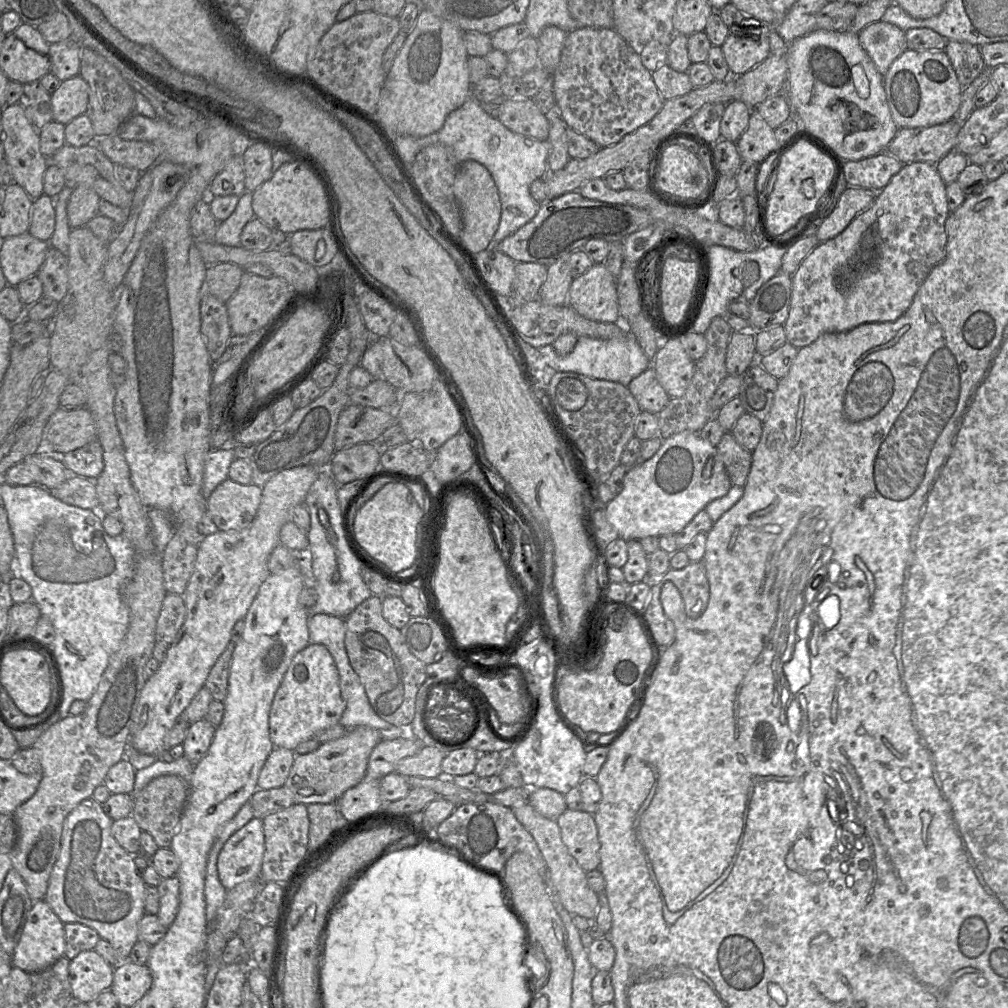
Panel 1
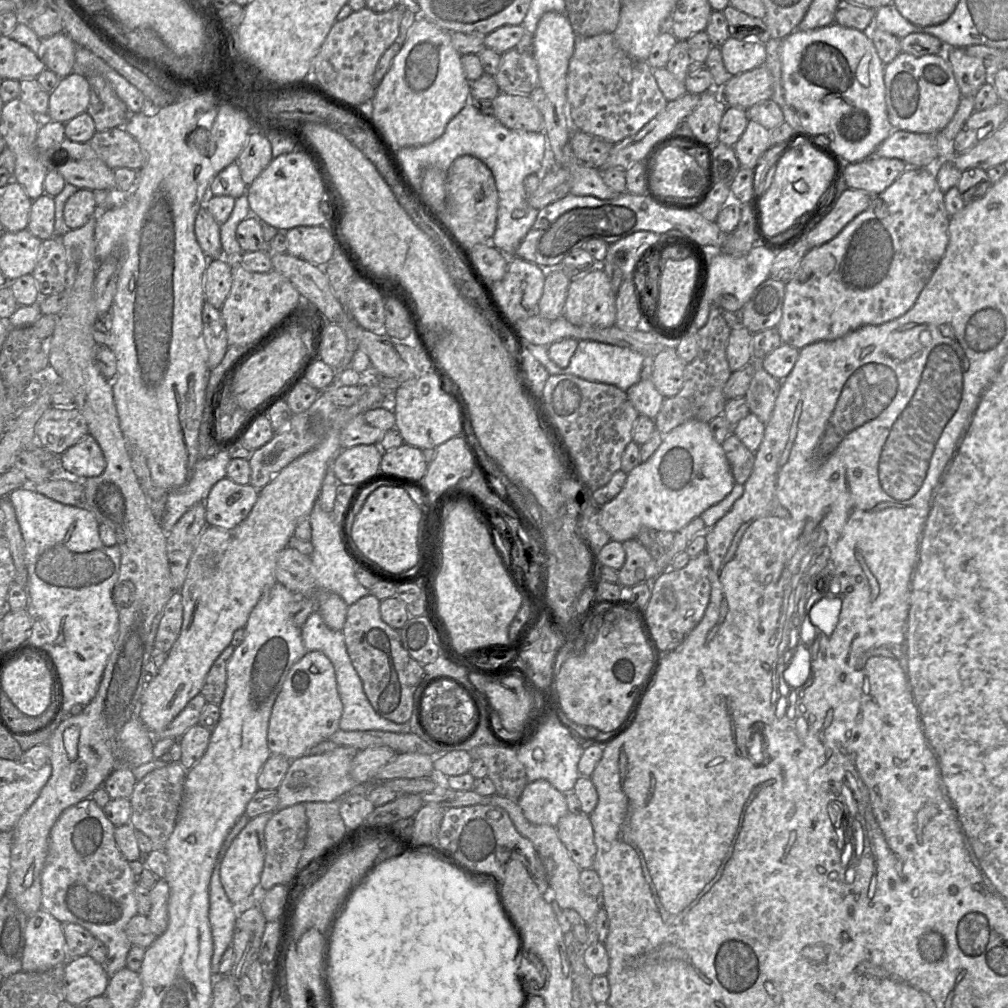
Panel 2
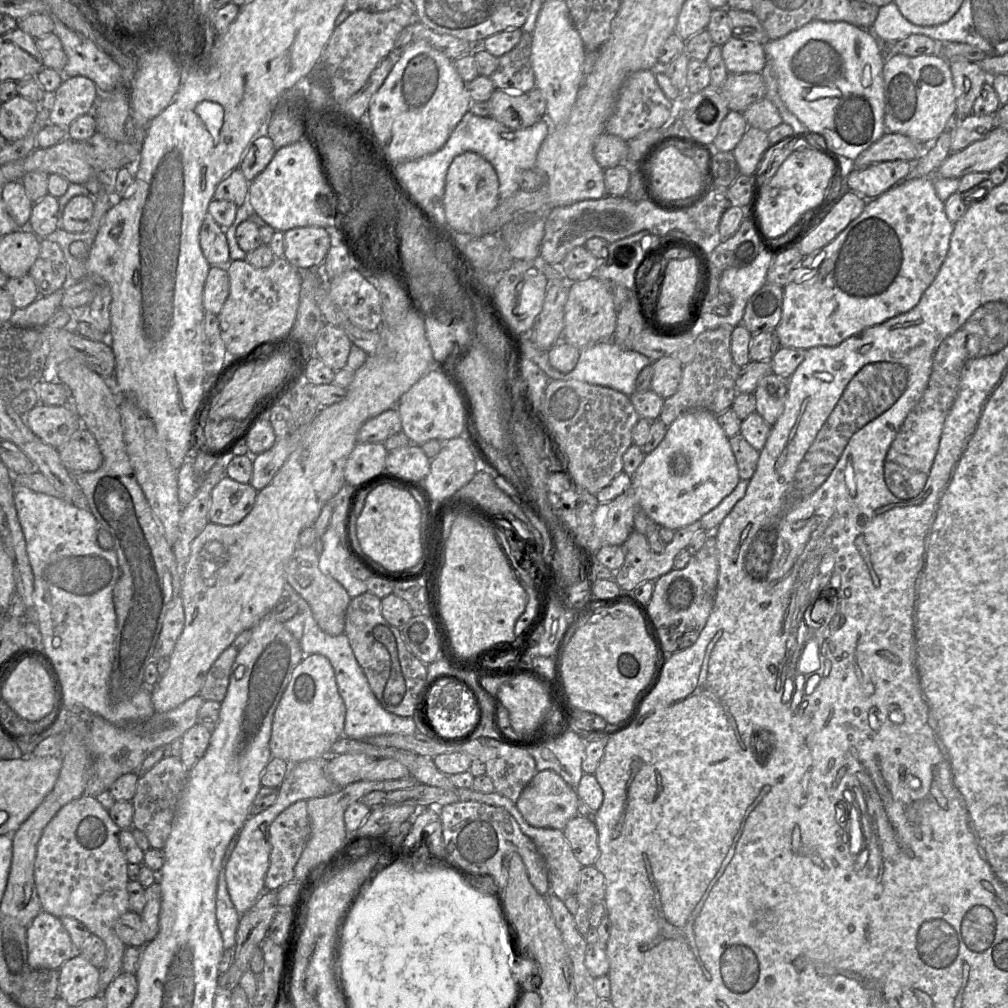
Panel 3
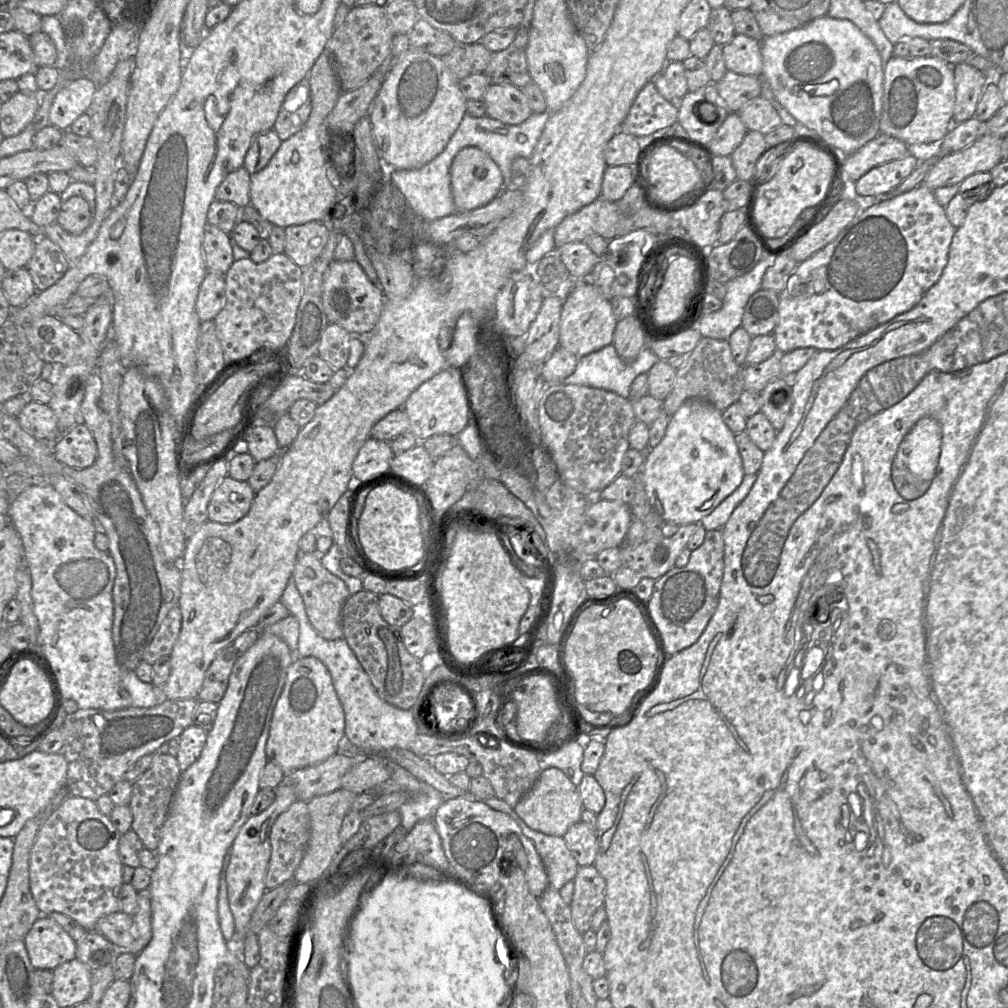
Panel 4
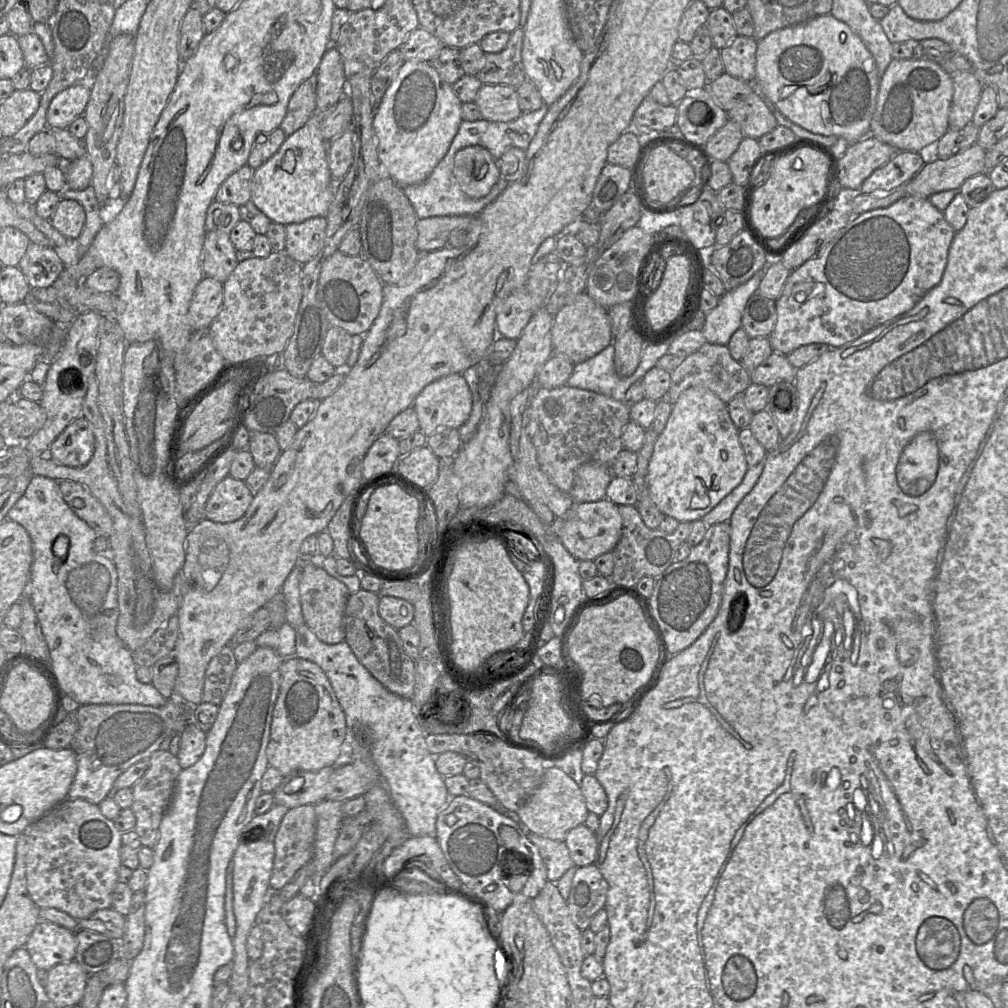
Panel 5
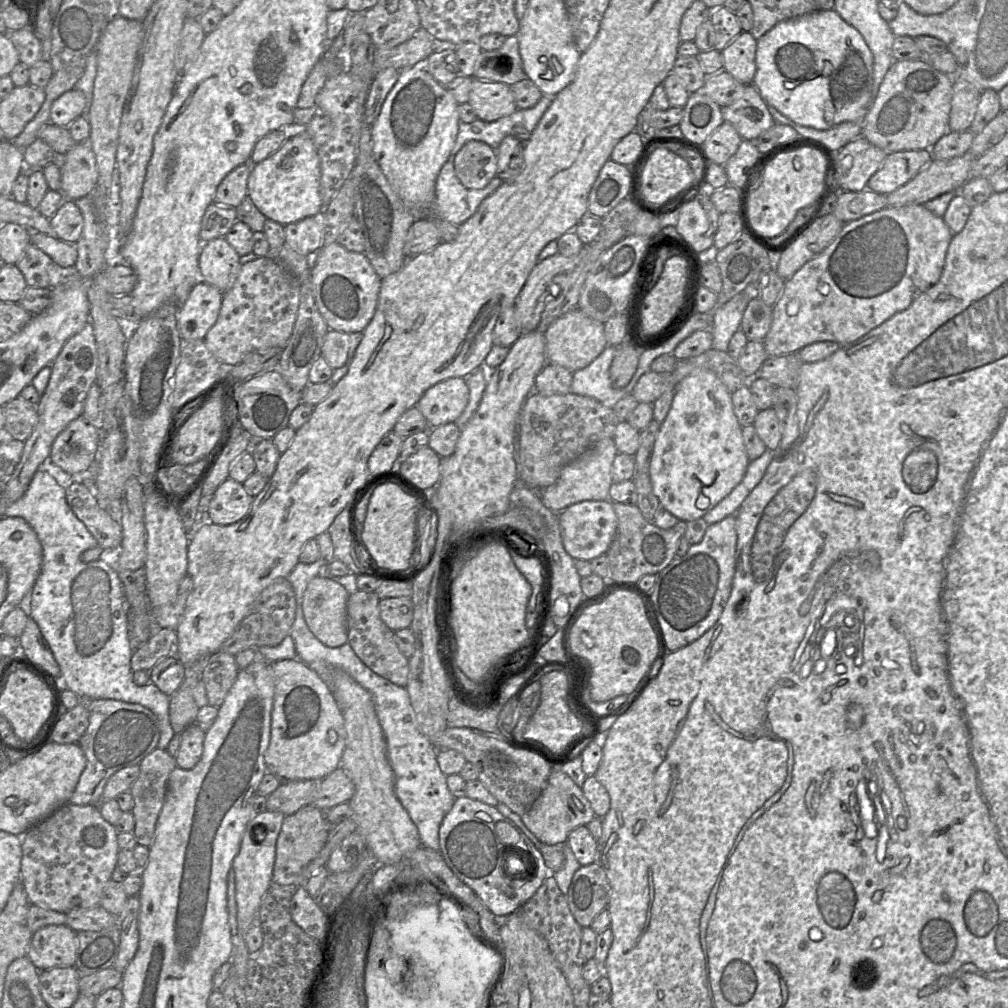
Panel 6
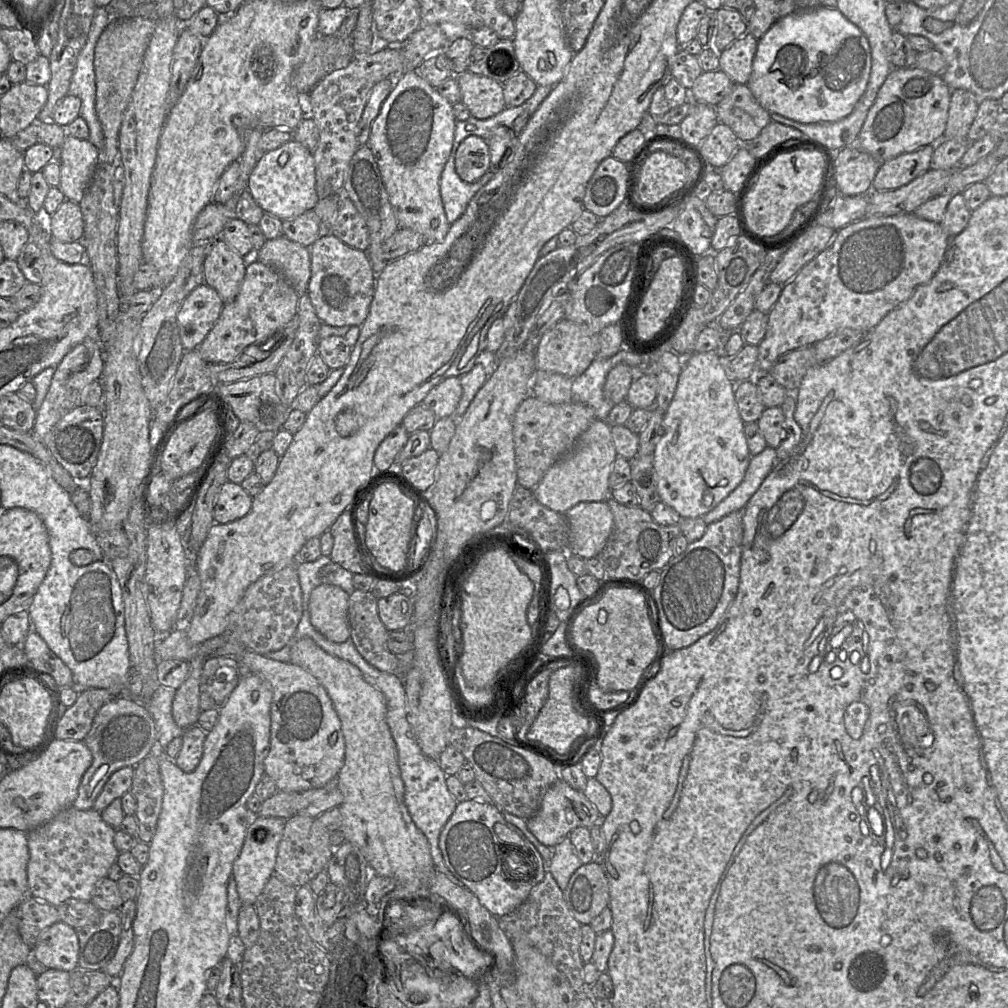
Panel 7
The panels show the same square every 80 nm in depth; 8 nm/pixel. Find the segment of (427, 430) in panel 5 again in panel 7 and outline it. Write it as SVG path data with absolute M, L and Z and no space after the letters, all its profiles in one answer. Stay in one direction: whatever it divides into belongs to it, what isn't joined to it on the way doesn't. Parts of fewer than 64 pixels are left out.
M449 377L432 388L422 401L438 419L452 417L463 394L459 377Z

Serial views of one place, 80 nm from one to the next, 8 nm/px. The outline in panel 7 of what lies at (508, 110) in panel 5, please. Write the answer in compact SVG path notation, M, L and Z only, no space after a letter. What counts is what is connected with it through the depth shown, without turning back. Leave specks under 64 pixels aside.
M465 71L456 75L461 102L472 117L488 119L506 108L503 86L494 79Z

